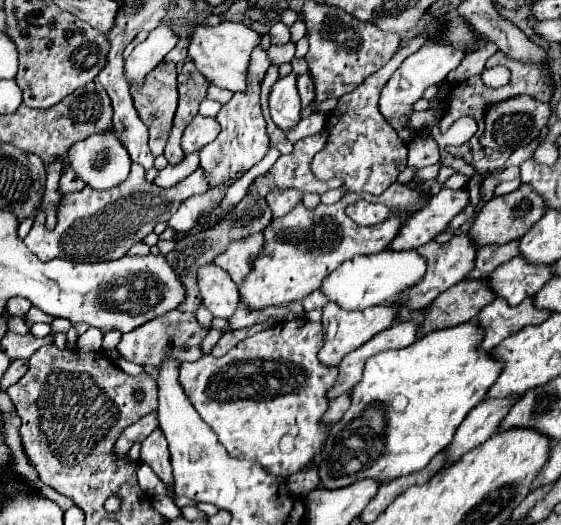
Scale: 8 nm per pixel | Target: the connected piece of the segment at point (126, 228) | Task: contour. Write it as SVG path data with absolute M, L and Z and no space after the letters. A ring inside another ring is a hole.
M134 163L128 179L114 189L90 191L88 187L84 187L78 193L64 195L56 207L58 225L54 231L44 229L46 213L40 211L34 217L34 225L26 235L24 243L30 251L40 255L42 261L50 261L54 257L64 257L82 263L120 259L128 253L128 249L134 243L144 241L144 237L152 233L158 221L168 221L184 199L206 191L208 191L208 179L200 167L190 177L180 181L176 187L162 189L154 183L146 183L144 169L138 163Z

